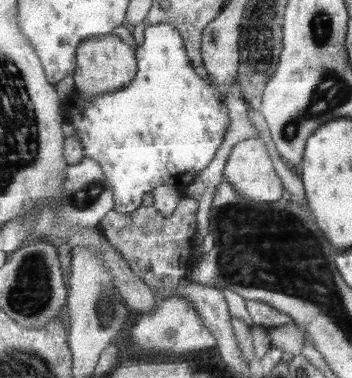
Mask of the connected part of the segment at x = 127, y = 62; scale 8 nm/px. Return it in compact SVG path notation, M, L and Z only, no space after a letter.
M116 34L95 36L87 39L79 46L78 66L73 75L74 89L81 97L88 98L96 95L113 93L125 89L134 81L138 74L138 58L136 49L120 39Z

